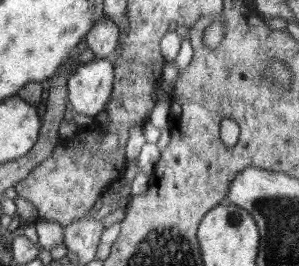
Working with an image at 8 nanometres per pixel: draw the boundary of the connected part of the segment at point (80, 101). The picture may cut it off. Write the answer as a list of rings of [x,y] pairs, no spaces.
[[[93,60],[79,64],[67,78],[67,104],[73,106],[73,114],[85,114],[95,118],[105,110],[113,96],[115,70],[111,60]]]

